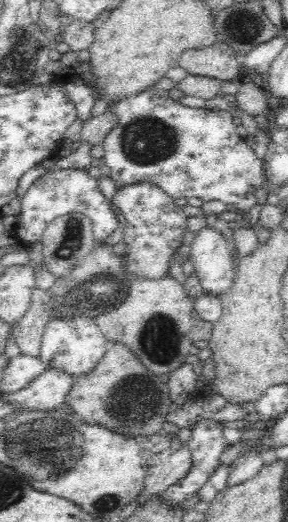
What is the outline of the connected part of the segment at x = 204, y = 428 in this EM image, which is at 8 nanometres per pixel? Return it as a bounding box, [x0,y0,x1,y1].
[160,419,228,505]

